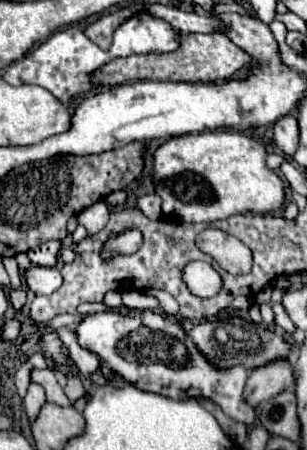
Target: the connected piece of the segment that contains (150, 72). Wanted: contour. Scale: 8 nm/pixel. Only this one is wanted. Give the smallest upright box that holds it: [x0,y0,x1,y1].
[95,33,251,87]

